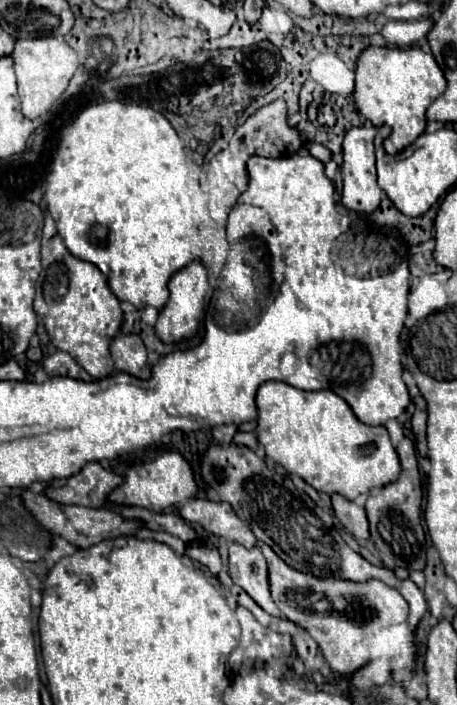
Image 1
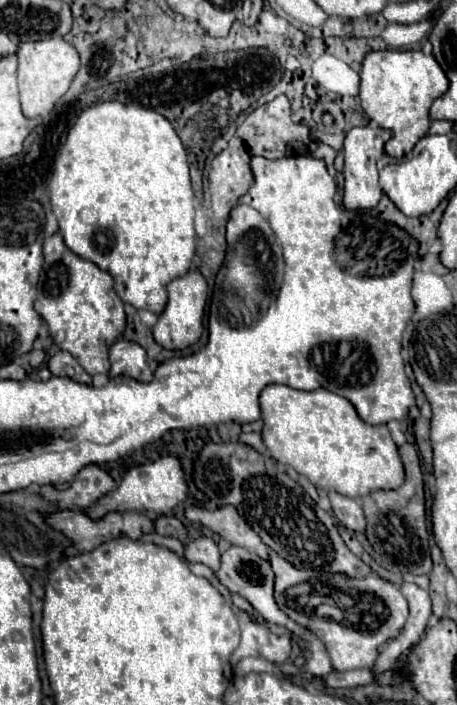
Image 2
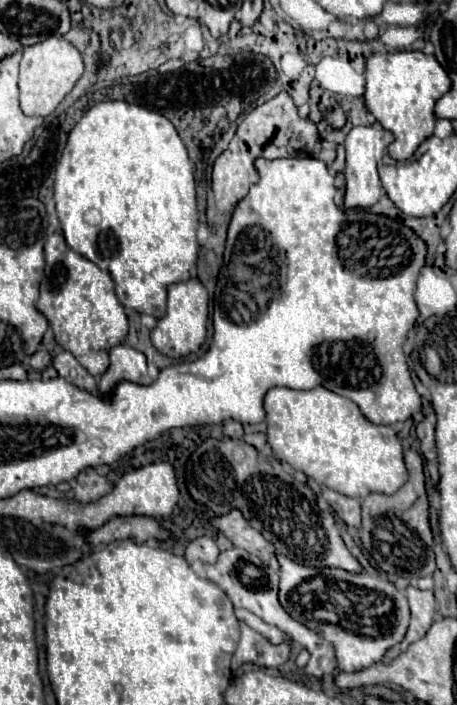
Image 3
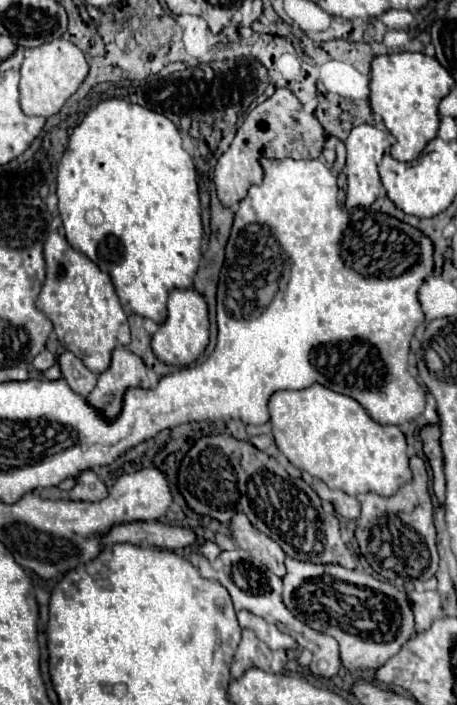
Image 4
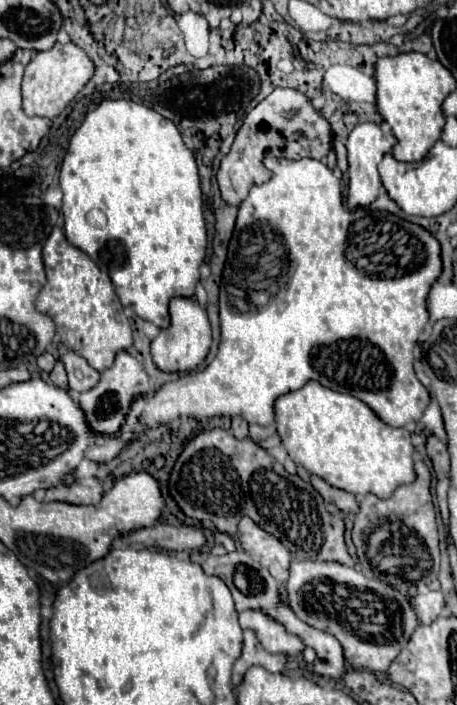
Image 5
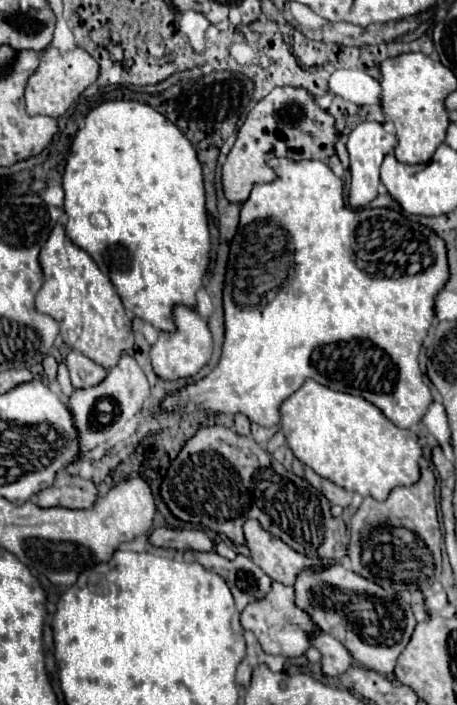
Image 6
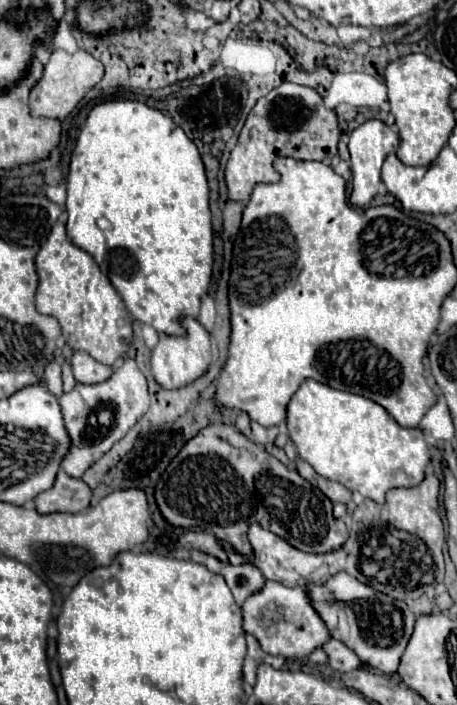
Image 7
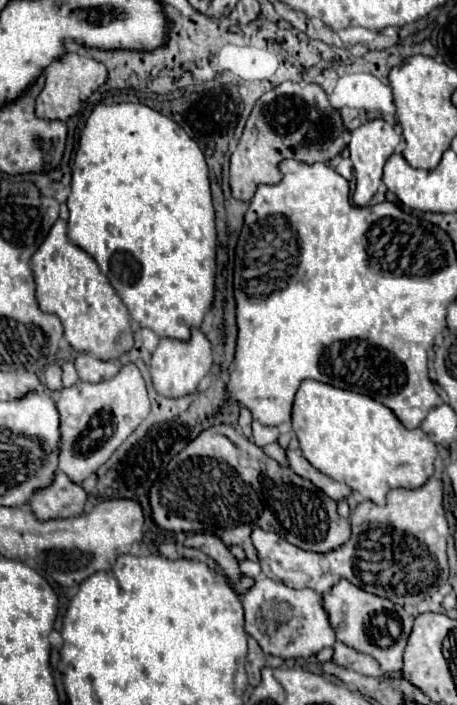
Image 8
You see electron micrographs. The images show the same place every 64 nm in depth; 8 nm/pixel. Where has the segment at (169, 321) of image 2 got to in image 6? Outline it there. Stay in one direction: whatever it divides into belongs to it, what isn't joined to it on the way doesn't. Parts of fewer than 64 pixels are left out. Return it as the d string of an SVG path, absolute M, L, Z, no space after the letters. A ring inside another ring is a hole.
M178 306L174 310L174 322L176 322L176 332L160 332L158 342L150 350L152 358L152 368L162 380L180 380L180 378L192 378L196 376L202 366L210 360L212 356L212 334L208 330L208 324L202 320L202 316L192 310Z

